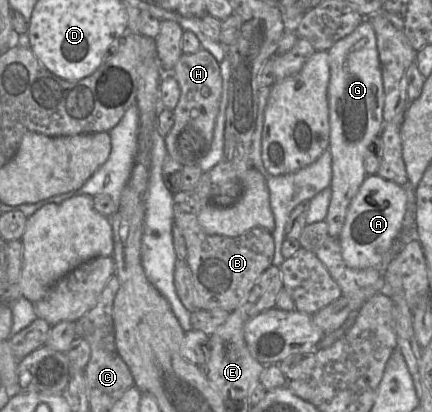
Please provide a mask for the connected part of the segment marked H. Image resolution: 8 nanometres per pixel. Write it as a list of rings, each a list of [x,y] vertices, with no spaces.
[[[204,49],[193,54],[182,54],[171,72],[180,88],[180,97],[172,110],[173,125],[164,137],[168,156],[182,166],[198,166],[210,149],[215,120],[222,93],[220,64]]]

